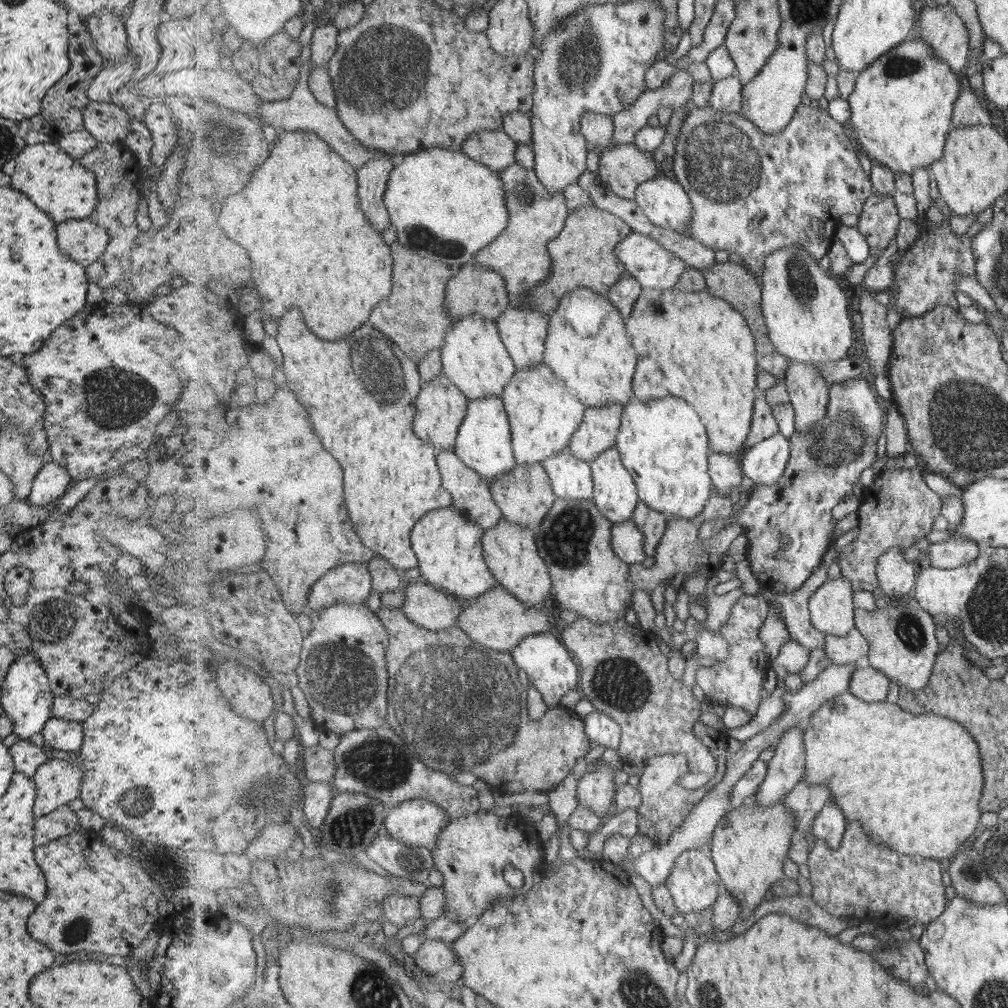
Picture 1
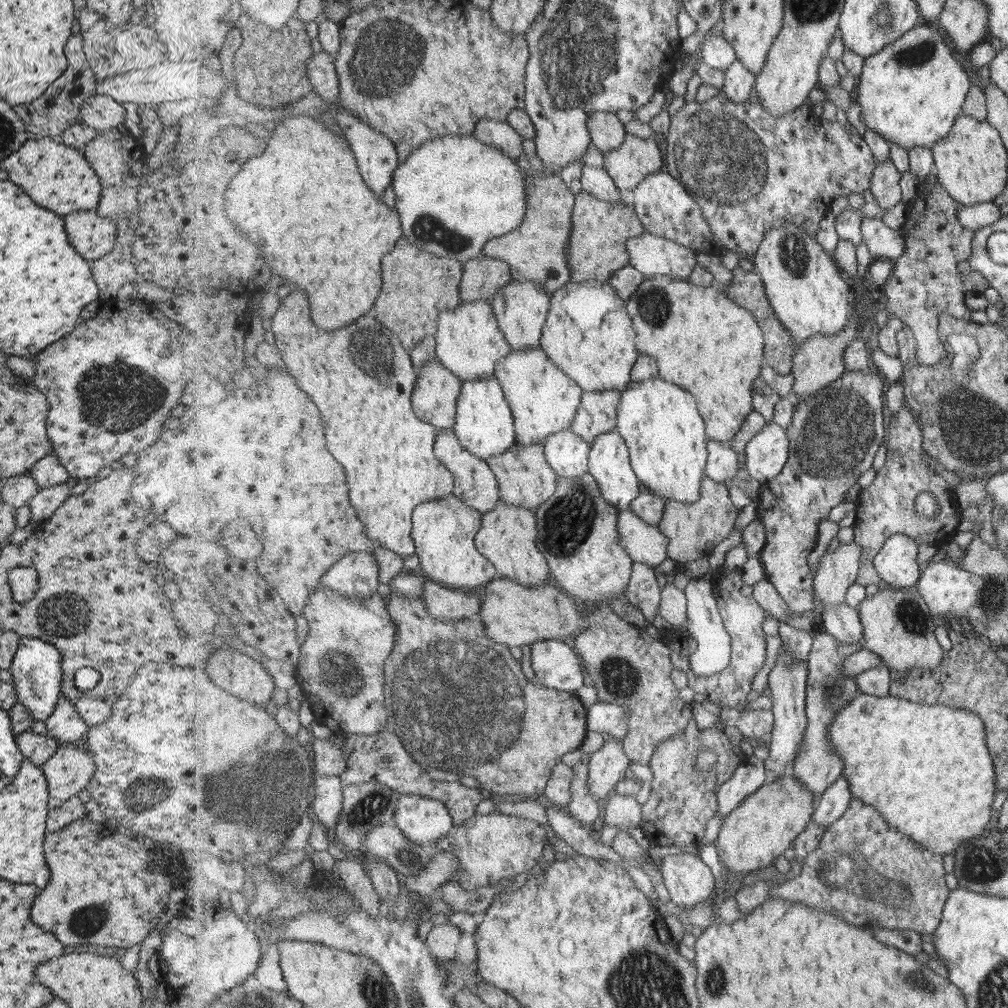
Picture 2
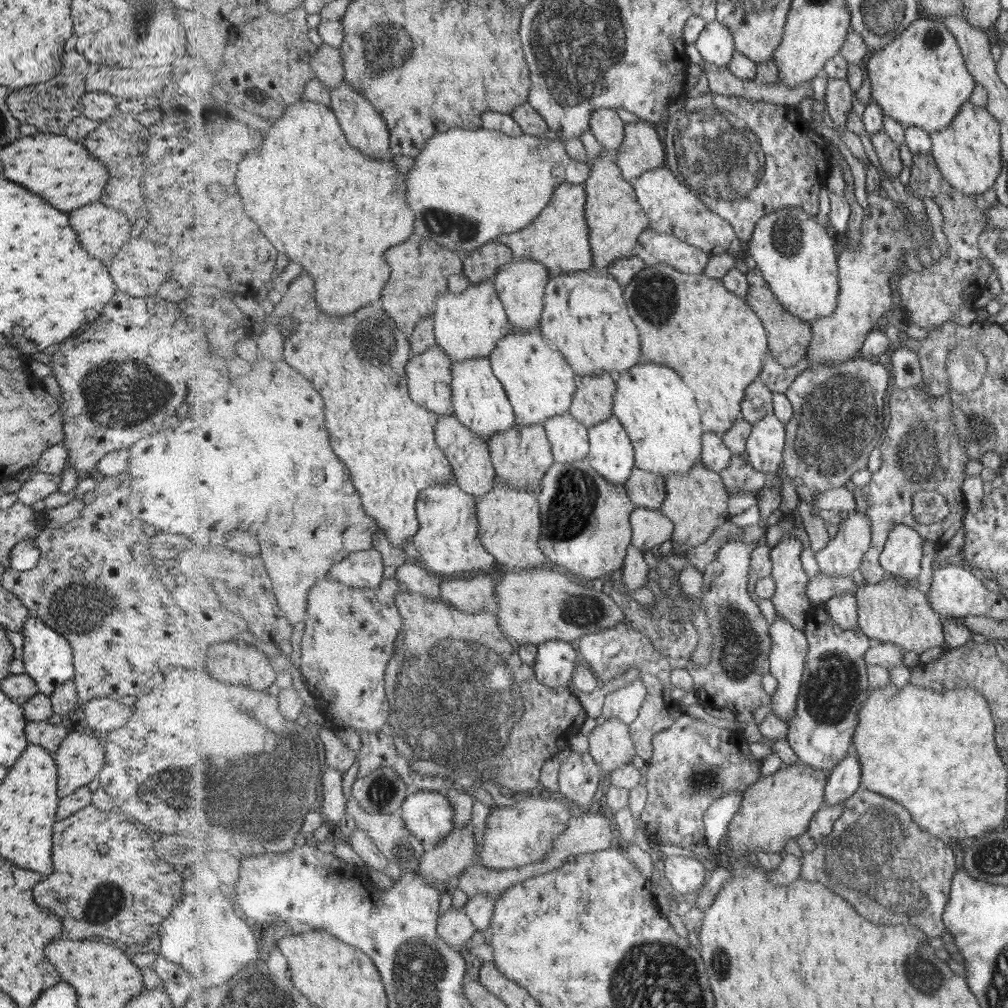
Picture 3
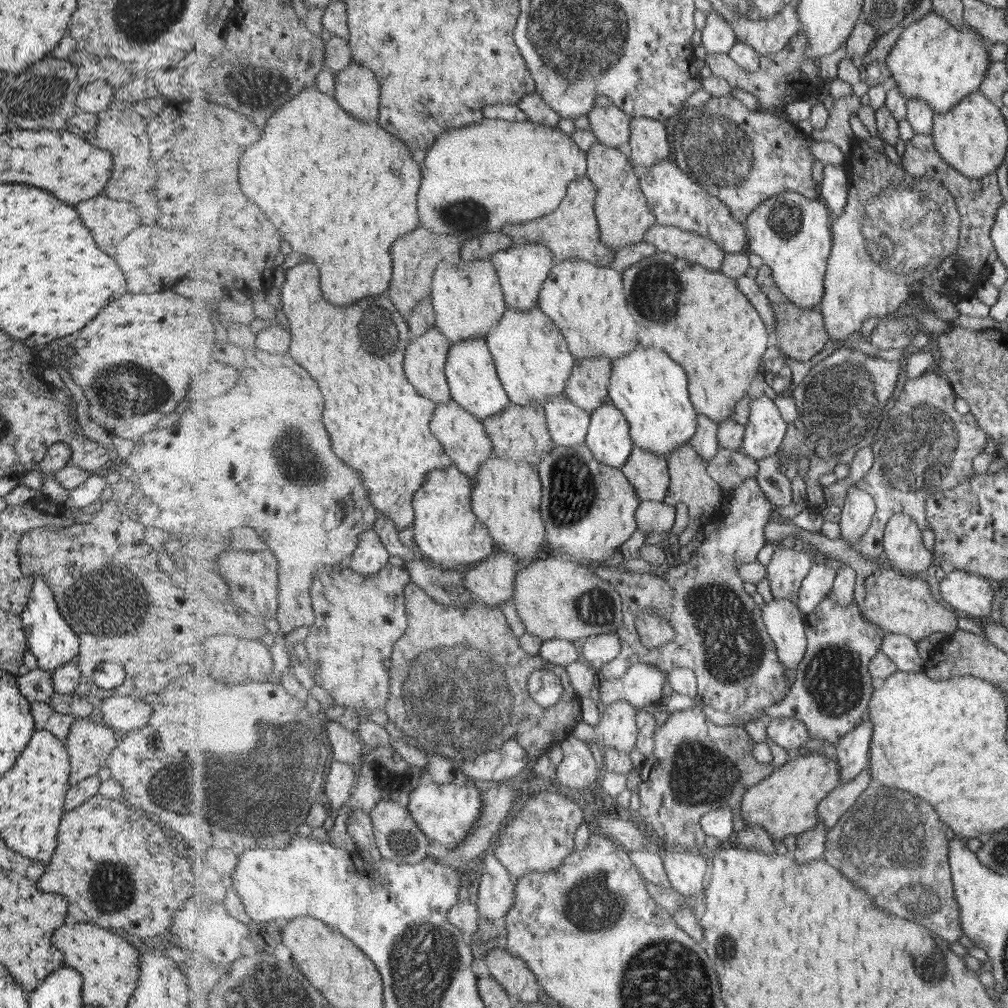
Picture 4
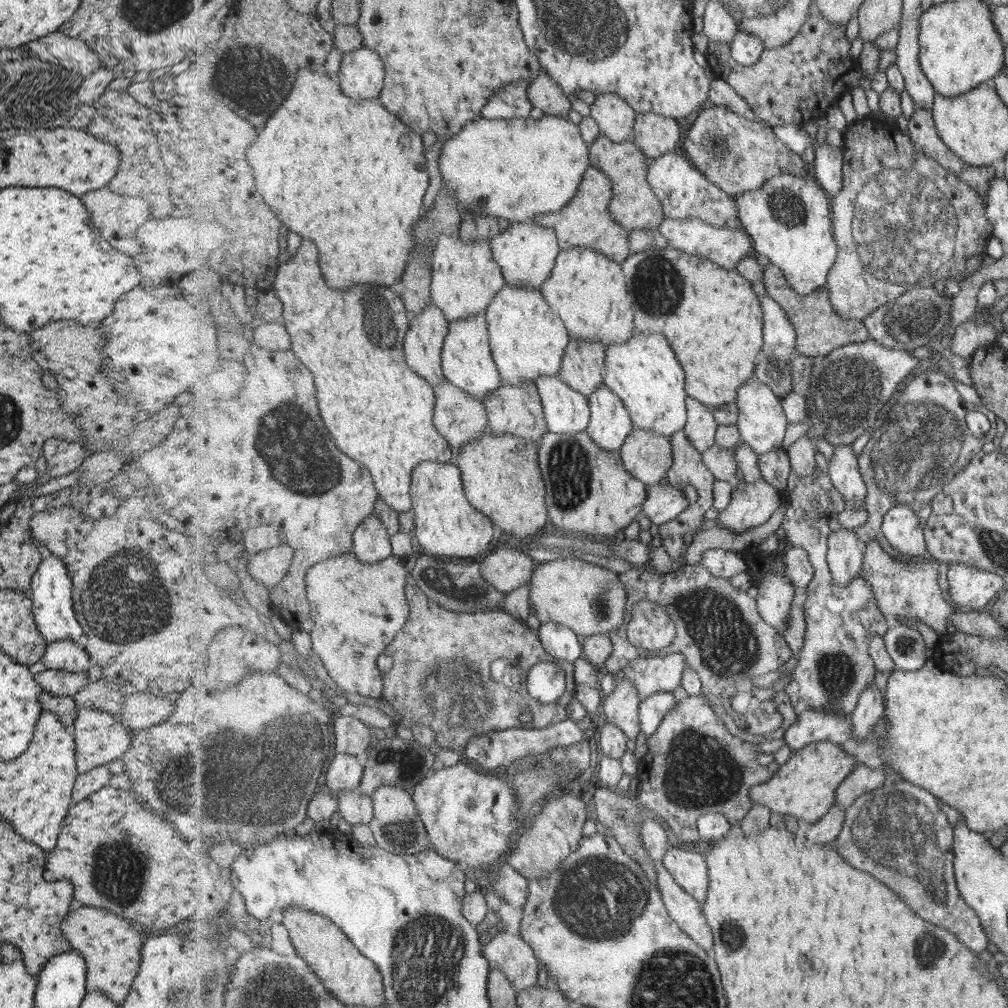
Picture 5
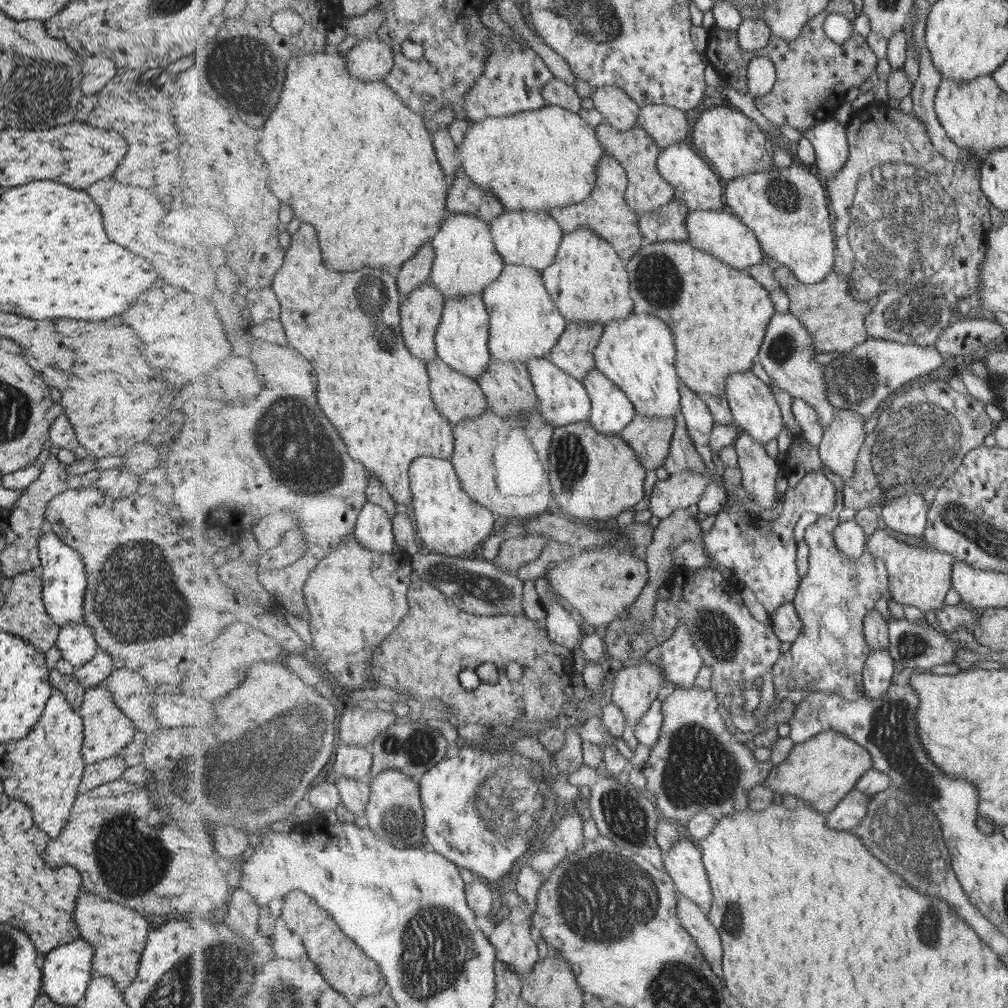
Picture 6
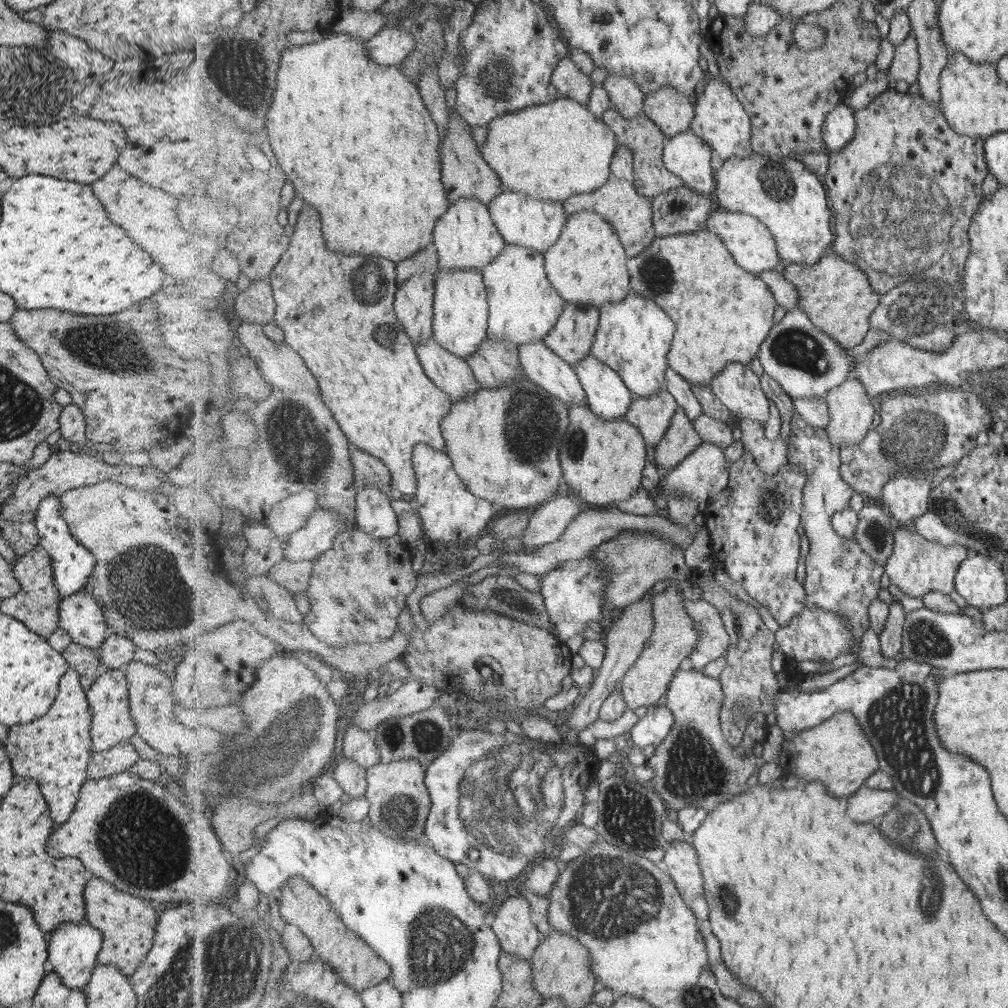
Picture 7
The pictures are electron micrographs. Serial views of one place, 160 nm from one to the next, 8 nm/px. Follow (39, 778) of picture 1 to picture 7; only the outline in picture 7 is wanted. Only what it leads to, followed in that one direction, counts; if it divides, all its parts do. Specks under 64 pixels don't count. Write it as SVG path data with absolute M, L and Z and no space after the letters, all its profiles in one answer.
M122 668L103 671L85 694L87 706L91 711L90 737L92 752L101 752L128 740L136 732L127 702L128 682Z

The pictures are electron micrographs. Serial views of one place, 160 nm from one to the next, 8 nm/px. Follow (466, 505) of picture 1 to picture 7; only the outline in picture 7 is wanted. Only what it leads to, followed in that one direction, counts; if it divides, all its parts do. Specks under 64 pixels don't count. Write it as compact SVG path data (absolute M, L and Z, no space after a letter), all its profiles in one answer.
M434 337L417 346L416 353L429 378L449 393L453 403L482 388L468 361L441 346Z

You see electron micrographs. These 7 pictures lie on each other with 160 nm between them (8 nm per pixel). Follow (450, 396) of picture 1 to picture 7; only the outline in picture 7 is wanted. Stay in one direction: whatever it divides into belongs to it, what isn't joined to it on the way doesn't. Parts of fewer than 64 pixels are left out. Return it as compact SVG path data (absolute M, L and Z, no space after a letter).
M423 271L407 282L399 283L394 307L415 346L434 336L434 298L437 292L436 275Z

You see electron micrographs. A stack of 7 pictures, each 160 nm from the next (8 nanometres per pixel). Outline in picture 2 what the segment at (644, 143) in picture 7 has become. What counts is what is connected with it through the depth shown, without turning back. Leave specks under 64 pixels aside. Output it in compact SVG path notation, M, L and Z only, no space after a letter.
M585 191L576 194L572 220L570 267L573 282L593 279L601 282L610 281L615 272L630 264L628 240L647 232L634 205L607 202Z

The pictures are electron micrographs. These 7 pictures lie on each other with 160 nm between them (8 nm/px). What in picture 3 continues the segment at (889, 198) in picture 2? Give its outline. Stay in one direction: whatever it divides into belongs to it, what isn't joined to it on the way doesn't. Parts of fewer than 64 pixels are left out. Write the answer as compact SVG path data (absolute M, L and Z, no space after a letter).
M884 128L869 137L889 182L892 182L894 178L899 178L904 164L900 156L900 148L893 137Z

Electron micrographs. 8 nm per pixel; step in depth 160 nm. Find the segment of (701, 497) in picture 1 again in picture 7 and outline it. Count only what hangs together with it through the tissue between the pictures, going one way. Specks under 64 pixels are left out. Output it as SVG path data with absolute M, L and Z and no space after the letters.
M632 290L624 301L608 302L599 309L601 323L596 332L591 354L613 367L636 396L648 397L665 389L666 370L669 368L668 354L676 333L675 322L669 318L669 314L655 300Z

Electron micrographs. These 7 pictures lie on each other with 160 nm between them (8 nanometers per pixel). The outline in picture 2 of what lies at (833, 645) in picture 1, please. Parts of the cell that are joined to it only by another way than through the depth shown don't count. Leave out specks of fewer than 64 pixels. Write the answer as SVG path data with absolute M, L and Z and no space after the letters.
M843 603L821 613L824 630L843 644L864 642L864 627L858 607Z

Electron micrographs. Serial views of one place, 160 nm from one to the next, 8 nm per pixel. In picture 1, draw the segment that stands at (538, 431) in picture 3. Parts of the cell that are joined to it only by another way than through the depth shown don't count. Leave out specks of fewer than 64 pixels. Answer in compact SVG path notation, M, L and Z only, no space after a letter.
M517 462L513 470L495 478L491 489L505 519L533 530L539 530L542 520L548 516L554 505L553 502L558 498L555 496L552 478L541 463L522 465Z

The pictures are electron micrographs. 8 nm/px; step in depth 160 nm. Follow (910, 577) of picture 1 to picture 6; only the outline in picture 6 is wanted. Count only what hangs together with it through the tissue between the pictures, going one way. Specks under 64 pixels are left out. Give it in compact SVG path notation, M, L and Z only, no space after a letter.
M907 491L883 506L881 511L883 527L907 536L921 536L925 534L927 526L927 512L929 507L923 493Z

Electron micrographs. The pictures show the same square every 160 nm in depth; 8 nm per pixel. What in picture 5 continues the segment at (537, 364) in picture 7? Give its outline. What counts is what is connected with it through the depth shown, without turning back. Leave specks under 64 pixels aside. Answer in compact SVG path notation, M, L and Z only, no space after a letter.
M560 375L536 380L550 432L575 434L588 430L592 411L584 394L569 386Z

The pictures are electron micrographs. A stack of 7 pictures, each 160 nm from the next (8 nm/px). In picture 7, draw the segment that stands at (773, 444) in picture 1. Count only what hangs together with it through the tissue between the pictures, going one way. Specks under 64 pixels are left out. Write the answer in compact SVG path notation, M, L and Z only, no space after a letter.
M729 363L710 382L713 392L737 418L765 423L771 416L769 398L765 396L763 376L757 376L751 365Z

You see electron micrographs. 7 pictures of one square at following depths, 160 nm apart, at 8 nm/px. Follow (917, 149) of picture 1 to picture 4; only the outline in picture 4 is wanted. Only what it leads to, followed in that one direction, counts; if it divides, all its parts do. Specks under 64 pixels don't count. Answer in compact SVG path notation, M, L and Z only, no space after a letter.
M931 10L916 21L912 20L901 33L897 44L888 58L888 68L891 72L889 81L897 82L904 97L909 99L923 99L929 102L935 113L948 113L965 97L979 91L984 84L988 68L991 65L989 42L971 25L965 24L964 29L957 29L941 13Z

